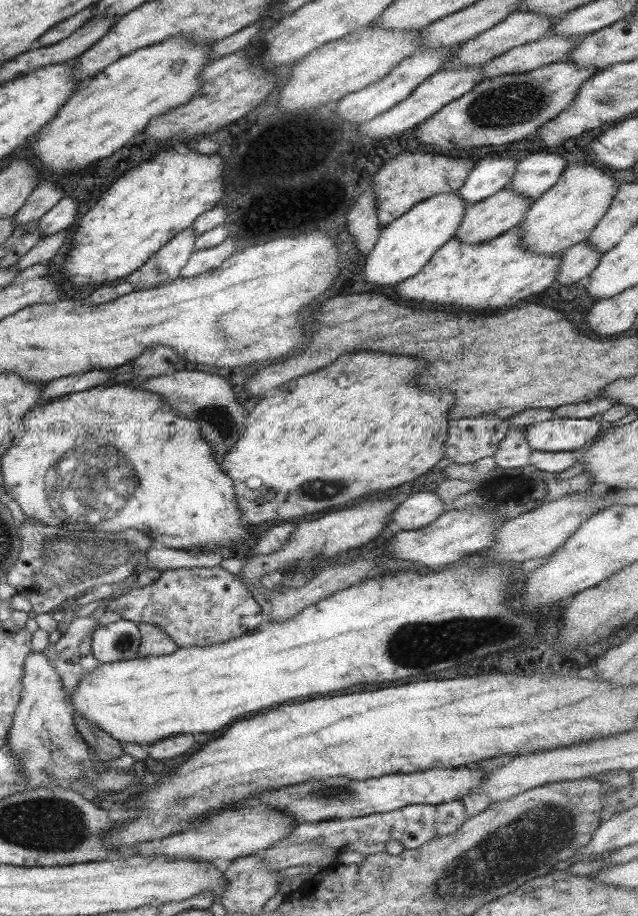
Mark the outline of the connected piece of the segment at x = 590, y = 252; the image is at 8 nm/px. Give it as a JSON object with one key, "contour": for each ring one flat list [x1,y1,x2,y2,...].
{"contour":[[581,241,563,251,562,263,558,276,553,283,571,284,577,280,585,280,595,270,602,254,587,241]]}

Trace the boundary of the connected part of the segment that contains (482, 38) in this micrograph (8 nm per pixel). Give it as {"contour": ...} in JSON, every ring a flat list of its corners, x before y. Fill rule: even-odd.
{"contour":[[517,10,510,12,501,22,492,26,492,28,488,28,485,32,481,32,476,38,466,40,457,45,457,49,452,51,452,58,444,66,441,66,440,69,457,68,459,65,483,65,485,61,490,61,496,56,506,53,514,46,535,42,547,35,551,35,552,28,556,25,557,20,529,11]]}

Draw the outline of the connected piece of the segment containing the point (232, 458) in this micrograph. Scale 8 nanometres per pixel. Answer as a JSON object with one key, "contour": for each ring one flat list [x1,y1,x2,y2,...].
{"contour":[[353,352,339,356,319,372,282,384,277,394,255,406,251,404,235,452,227,452,221,462,221,470,233,480,240,519,249,525,266,520,283,522,323,508,351,504,359,496,385,492,431,470,444,458,448,411,455,396,447,390,417,390,413,378,423,370,423,360,409,356]]}

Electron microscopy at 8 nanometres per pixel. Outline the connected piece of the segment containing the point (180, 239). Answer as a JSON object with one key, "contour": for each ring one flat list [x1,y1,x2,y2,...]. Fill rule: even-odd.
{"contour":[[192,228,181,230,167,244,161,246,153,256,134,272,125,277,133,290,157,288,169,284,179,277,181,268,187,265,187,260,194,250,195,239,199,238]]}

